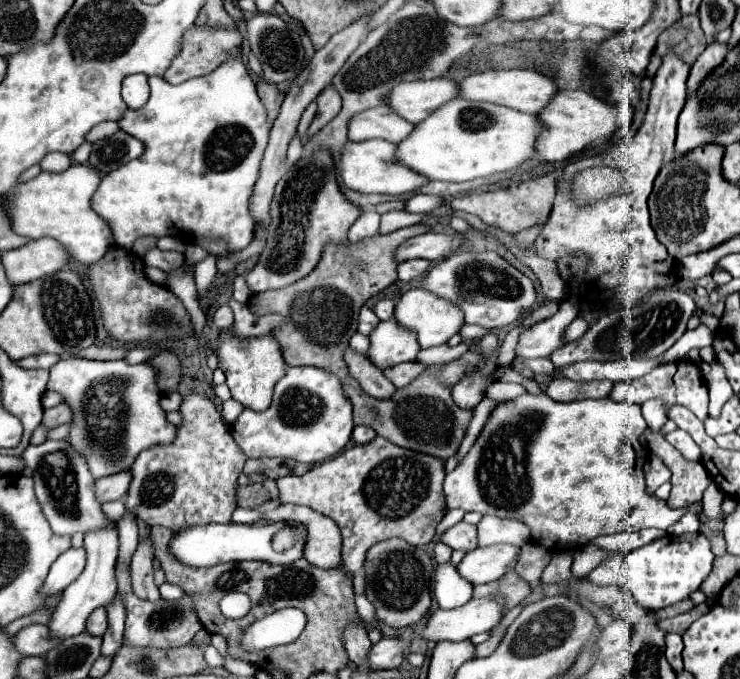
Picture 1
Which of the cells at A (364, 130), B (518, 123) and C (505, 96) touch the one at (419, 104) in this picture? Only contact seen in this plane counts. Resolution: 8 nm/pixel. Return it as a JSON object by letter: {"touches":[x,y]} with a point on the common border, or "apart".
{"A":{"touches":[399,114]},"B":{"touches":[438,108]},"C":{"touches":[459,90]}}

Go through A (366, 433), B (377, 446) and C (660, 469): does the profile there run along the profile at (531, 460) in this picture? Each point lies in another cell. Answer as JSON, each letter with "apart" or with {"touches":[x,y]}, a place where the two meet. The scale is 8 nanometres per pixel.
{"A":"apart","B":{"touches":[443,493]},"C":{"touches":[643,465]}}

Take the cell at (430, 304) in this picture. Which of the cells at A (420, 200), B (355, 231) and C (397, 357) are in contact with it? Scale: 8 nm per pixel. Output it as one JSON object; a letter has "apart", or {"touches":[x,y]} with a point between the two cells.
{"A":"apart","B":"apart","C":{"touches":[409,330]}}

